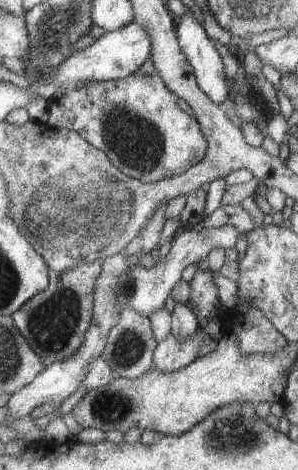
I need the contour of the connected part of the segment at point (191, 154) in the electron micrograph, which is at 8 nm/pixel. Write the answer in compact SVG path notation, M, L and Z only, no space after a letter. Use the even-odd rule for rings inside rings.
M158 75L133 76L119 81L91 81L83 87L61 89L47 102L49 118L46 124L53 129L69 129L83 135L88 143L99 147L120 171L145 183L181 175L201 163L207 155L209 141L194 115L179 107L179 97L168 89Z

